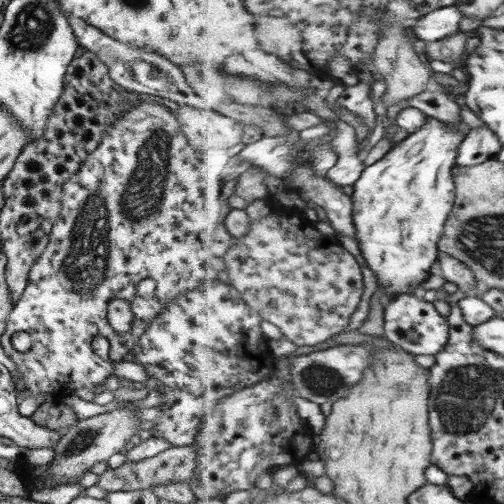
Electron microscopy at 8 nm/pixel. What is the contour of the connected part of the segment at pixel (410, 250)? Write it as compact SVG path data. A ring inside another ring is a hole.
M427 115L427 122L425 127L421 127L417 132L412 135L409 134L406 139L397 143L391 150L379 161L371 166L367 166L361 174L361 178L354 184L353 191L350 193L354 202L354 221L358 228L358 246L361 254L367 264L367 267L374 272L377 278L377 283L383 284L387 293L395 293L395 297L411 293L411 289L415 288L417 284L421 284L430 278L431 270L435 263L438 262L440 257L440 248L438 242L442 239L443 233L446 231L446 222L450 218L451 211L453 210L456 201L456 182L454 179L453 170L458 163L459 146L464 141L469 127L467 124L463 129L452 129L447 123L435 118L434 116Z

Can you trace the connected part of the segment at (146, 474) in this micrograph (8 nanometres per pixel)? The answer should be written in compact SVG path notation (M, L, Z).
M194 445L182 447L167 447L153 457L144 458L137 462L125 461L117 468L105 469L98 476L96 485L108 492L128 492L139 489L150 489L156 484L167 484L168 482L192 483L194 468L196 465Z

